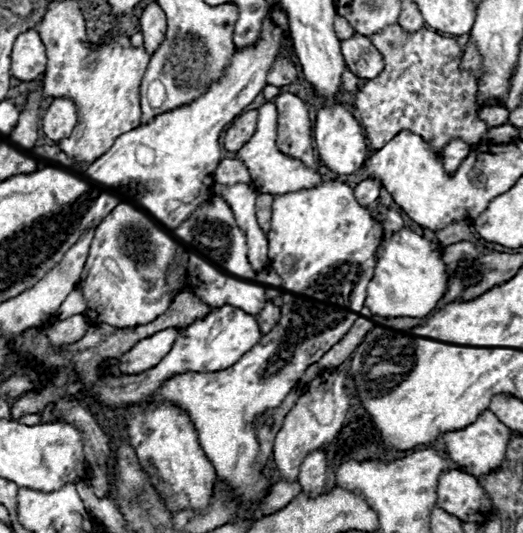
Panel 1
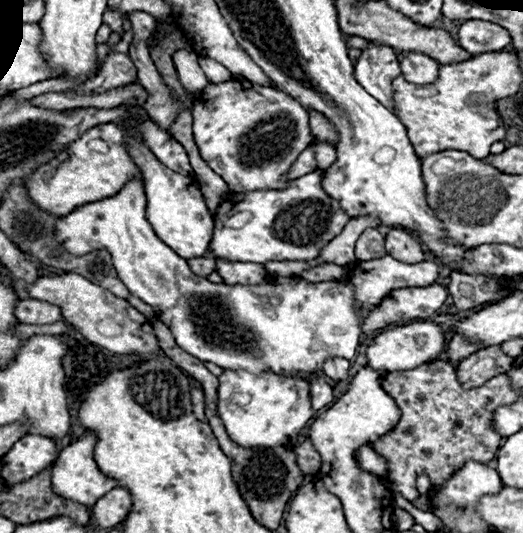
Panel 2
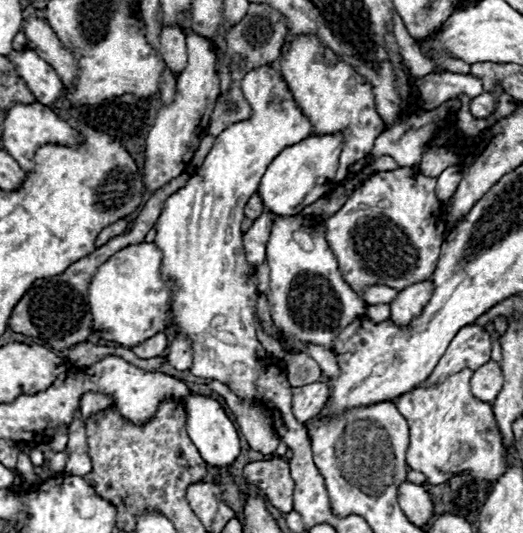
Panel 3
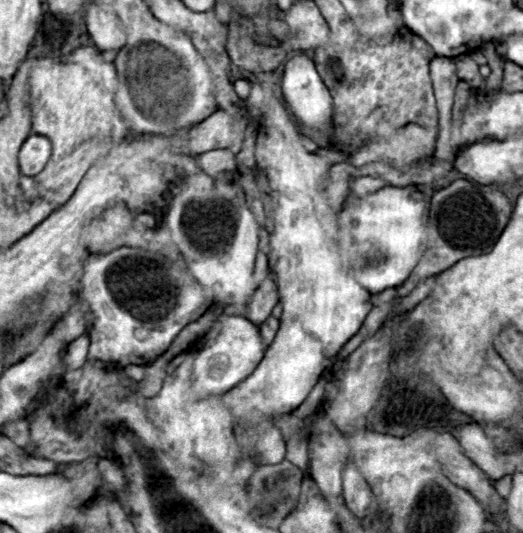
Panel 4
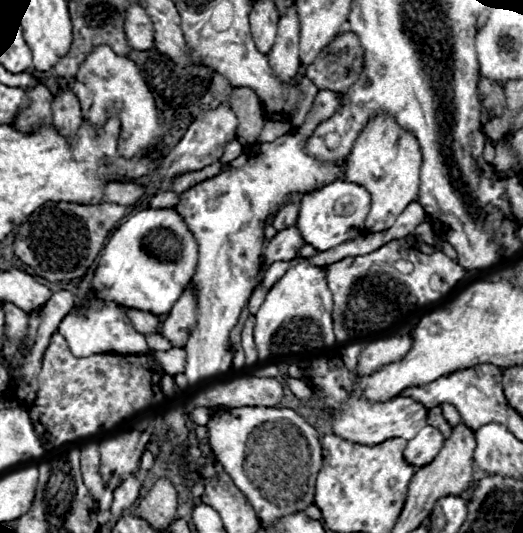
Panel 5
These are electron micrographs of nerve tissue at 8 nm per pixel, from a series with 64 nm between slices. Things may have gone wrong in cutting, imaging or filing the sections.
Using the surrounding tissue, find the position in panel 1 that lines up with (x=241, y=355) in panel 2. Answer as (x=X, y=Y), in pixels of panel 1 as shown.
(x=347, y=294)

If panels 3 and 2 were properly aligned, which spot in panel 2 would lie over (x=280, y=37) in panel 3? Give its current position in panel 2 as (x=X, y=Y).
(x=40, y=205)

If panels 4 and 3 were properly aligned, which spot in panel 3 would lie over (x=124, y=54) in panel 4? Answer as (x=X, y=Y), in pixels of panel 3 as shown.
(x=396, y=481)

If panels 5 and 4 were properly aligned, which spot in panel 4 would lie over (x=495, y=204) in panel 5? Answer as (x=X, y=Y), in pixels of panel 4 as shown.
(x=82, y=424)

